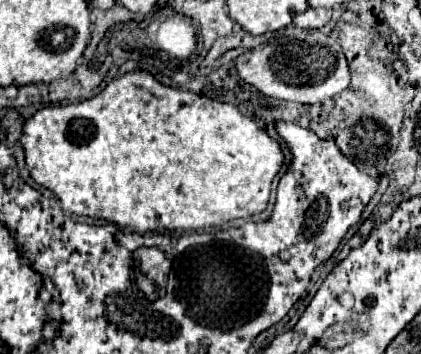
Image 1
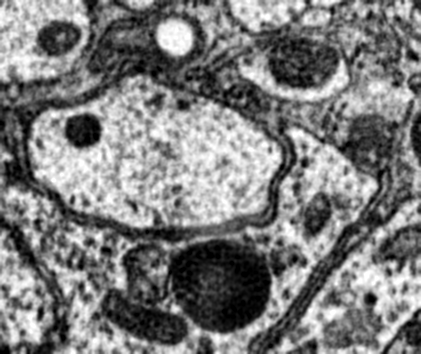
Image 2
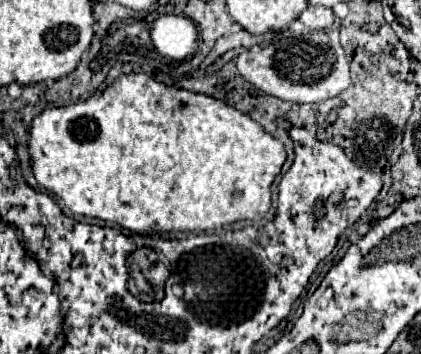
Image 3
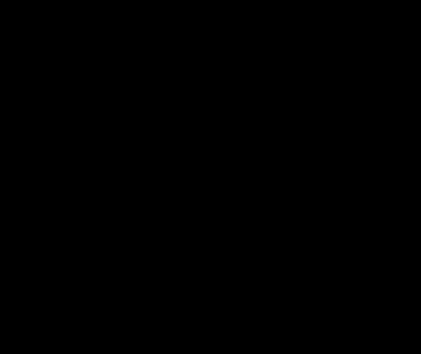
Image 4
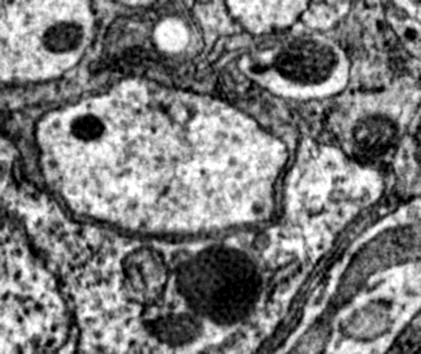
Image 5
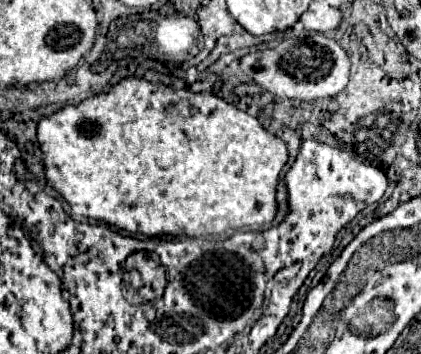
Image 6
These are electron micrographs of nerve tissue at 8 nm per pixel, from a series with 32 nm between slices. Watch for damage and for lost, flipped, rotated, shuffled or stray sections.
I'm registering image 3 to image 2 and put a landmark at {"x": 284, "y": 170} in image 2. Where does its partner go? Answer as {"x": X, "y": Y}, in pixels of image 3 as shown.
{"x": 284, "y": 170}

